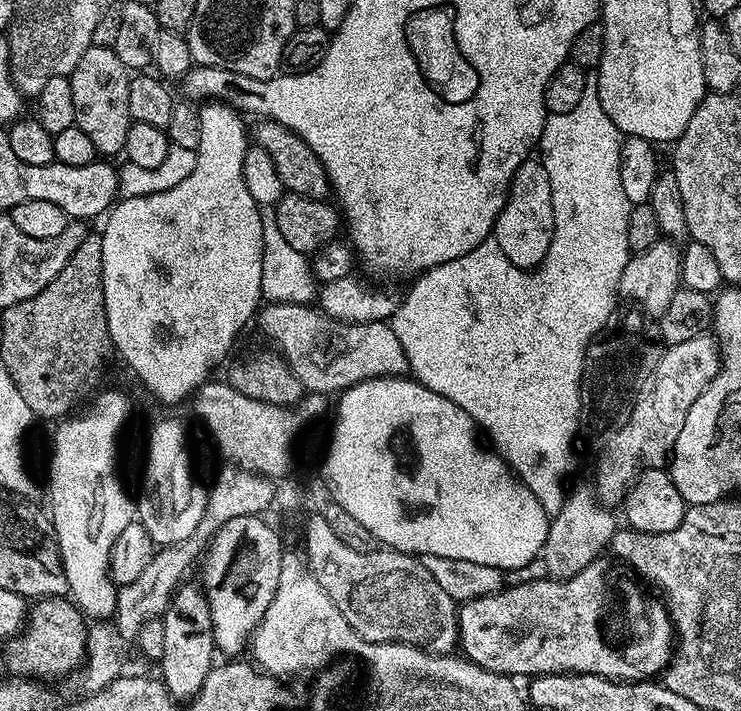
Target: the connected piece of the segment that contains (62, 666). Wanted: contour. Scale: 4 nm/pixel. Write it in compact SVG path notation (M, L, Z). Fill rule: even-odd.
M40 598L31 605L26 623L3 645L4 660L13 677L31 678L37 682L60 680L85 663L88 651L86 617L68 598Z

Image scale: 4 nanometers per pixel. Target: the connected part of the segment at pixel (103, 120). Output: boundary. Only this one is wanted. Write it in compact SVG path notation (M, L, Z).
M115 47L88 48L78 66L74 66L70 82L70 91L74 93L75 127L83 130L94 142L97 153L104 158L120 156L126 146L126 134L134 123L130 114L130 70L118 58Z

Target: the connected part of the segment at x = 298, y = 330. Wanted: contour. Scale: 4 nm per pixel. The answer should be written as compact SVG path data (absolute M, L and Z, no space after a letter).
M265 303L258 312L258 324L260 320L260 328L264 331L264 336L273 344L275 351L283 357L288 364L288 369L294 374L294 378L298 378L298 382L309 393L312 394L339 394L346 388L352 388L355 384L361 384L364 380L373 380L379 376L404 376L409 371L408 359L406 358L406 350L402 350L402 342L398 342L398 334L394 334L391 323L379 320L378 322L370 322L369 324L347 324L341 320L330 318L326 313L320 311L317 307L307 304L269 304Z

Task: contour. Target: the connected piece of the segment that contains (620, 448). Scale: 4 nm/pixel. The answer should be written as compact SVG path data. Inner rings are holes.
M711 335L689 338L687 342L667 345L656 368L643 381L640 397L630 418L621 428L607 437L608 445L596 464L594 491L600 503L616 506L628 495L630 485L647 468L664 468L678 442L678 433L686 426L690 406L710 386L722 367L720 345ZM665 459L665 460L664 460Z

